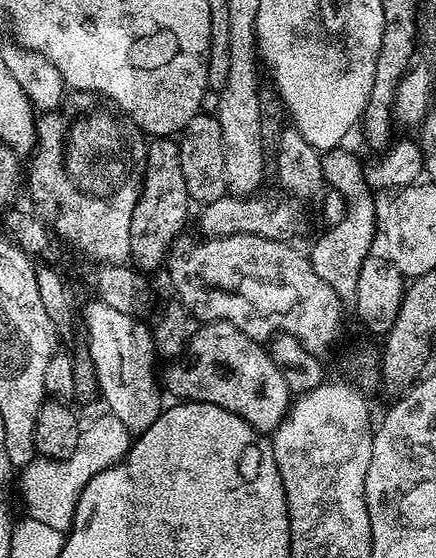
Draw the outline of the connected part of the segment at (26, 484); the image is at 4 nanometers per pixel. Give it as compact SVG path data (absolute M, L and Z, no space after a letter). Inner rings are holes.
M103 414L92 424L92 440L81 438L74 454L65 460L49 460L37 458L31 460L18 476L18 496L24 499L28 507L27 515L39 522L49 525L51 529L67 533L72 527L72 519L78 506L78 498L82 490L86 490L86 482L94 478L102 470L119 464L128 453L133 437L118 418L111 414Z

